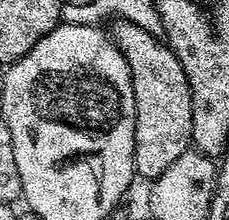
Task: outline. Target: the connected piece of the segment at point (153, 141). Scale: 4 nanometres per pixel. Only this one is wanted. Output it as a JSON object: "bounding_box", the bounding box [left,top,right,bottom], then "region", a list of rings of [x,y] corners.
{"bounding_box":[109,19,193,181],"region":[[[127,19],[115,21],[109,27],[109,34],[115,40],[117,49],[125,57],[129,65],[129,73],[133,81],[133,101],[135,102],[135,174],[140,180],[153,181],[181,157],[191,146],[191,130],[193,129],[193,101],[189,81],[185,77],[185,69],[181,69],[181,61],[171,52],[171,48],[159,35],[141,29],[141,25],[133,25]]]}

